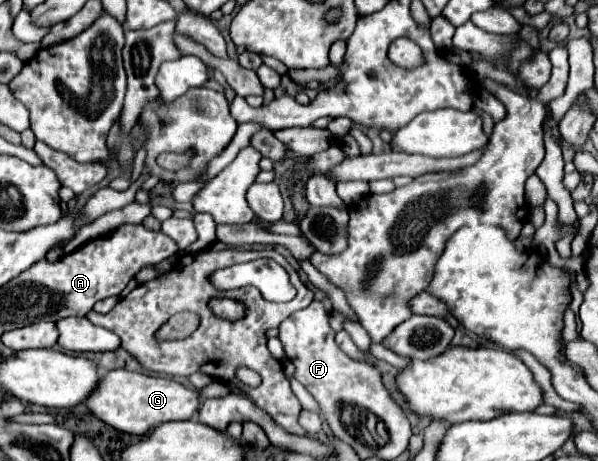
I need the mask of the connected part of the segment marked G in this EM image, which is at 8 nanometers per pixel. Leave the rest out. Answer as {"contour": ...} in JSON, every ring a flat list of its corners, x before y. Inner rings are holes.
{"contour":[[114,369,100,379,98,389,86,399,88,409,118,431,146,435,152,427,166,421,192,419,200,409,200,393,168,377,154,377,126,369]]}

